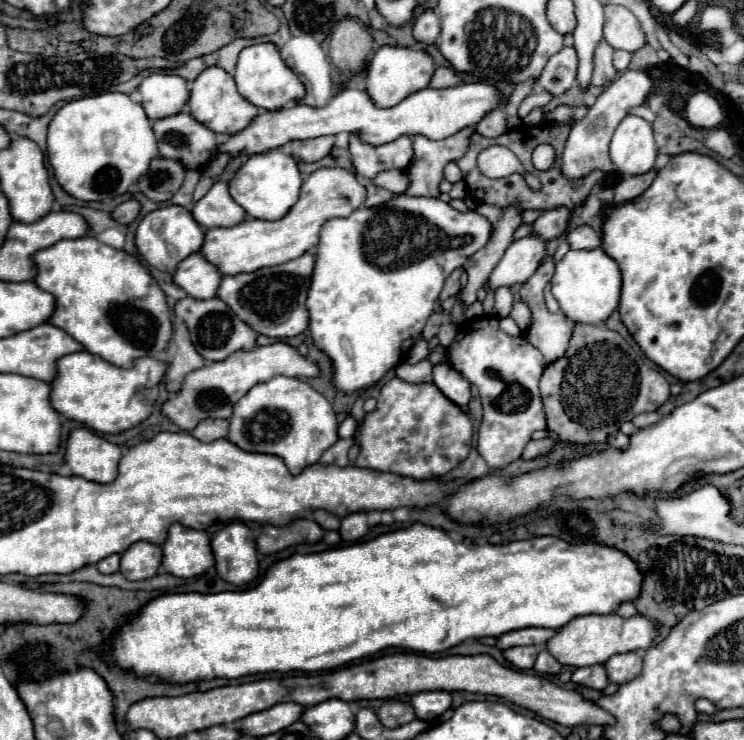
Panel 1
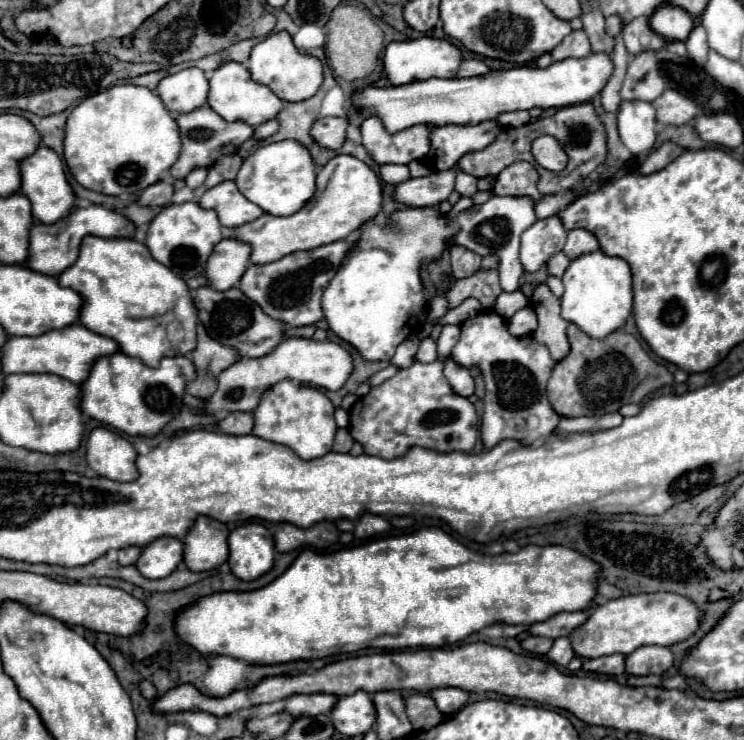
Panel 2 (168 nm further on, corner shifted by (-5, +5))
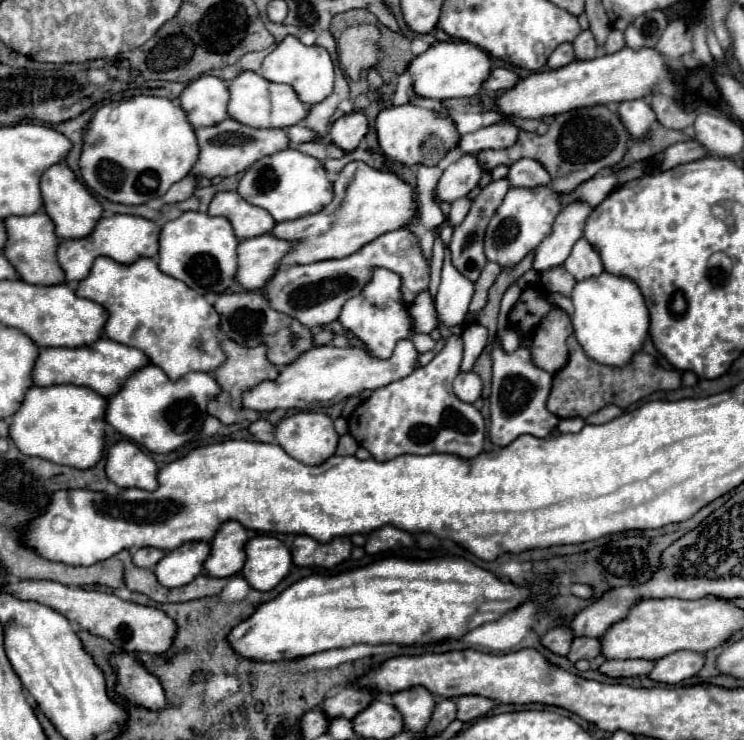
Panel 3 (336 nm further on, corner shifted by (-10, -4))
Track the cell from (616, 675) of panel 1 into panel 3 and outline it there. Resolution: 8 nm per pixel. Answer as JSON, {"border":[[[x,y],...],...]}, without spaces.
{"border":[[[678,651],[670,653],[662,659],[654,661],[654,669],[648,673],[648,677],[656,683],[676,685],[692,675],[696,675],[704,665],[704,655],[694,651]]]}

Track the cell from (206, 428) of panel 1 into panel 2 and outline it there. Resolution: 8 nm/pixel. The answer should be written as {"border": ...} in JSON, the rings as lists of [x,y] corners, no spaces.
{"border":[[[233,412],[223,418],[217,426],[225,434],[251,434],[253,424],[253,412]]]}

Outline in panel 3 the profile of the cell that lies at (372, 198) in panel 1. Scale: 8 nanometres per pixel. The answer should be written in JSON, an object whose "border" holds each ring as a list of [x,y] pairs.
{"border":[[[462,155],[458,161],[454,161],[440,177],[434,199],[436,201],[456,201],[458,197],[468,195],[480,181],[482,169],[478,169],[478,161],[474,161],[476,155]]]}

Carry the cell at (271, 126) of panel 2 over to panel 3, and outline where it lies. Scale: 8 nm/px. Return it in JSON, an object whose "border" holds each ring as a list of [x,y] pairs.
{"border":[[[292,125],[292,127],[286,127],[286,135],[292,143],[306,143],[306,141],[314,141],[316,135],[310,133],[310,129],[302,127],[302,125]]]}

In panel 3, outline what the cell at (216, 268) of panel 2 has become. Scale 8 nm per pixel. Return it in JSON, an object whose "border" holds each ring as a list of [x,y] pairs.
{"border":[[[270,233],[244,239],[238,243],[236,283],[246,291],[256,291],[274,275],[278,261],[290,251],[292,241],[278,239]]]}

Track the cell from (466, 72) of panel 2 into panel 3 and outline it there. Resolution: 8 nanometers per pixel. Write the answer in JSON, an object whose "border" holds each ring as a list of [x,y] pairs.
{"border":[[[500,67],[500,69],[492,69],[488,79],[484,81],[482,85],[482,91],[486,93],[496,93],[496,91],[502,91],[502,89],[508,89],[516,83],[518,75],[506,67]]]}

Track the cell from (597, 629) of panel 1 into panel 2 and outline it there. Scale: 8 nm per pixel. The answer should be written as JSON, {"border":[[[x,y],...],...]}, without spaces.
{"border":[[[675,592],[625,594],[593,610],[591,618],[579,626],[579,642],[575,636],[571,638],[575,642],[575,654],[583,658],[599,658],[609,654],[627,656],[641,646],[671,646],[683,642],[697,632],[701,620],[703,612],[697,608],[697,604],[693,604],[693,600],[685,600],[685,596],[677,596]]]}

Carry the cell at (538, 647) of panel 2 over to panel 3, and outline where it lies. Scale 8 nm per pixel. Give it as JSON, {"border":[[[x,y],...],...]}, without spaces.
{"border":[[[560,625],[550,629],[544,637],[542,637],[542,645],[552,651],[554,655],[566,655],[570,649],[570,641],[572,641],[572,633],[568,629],[568,625]]]}

